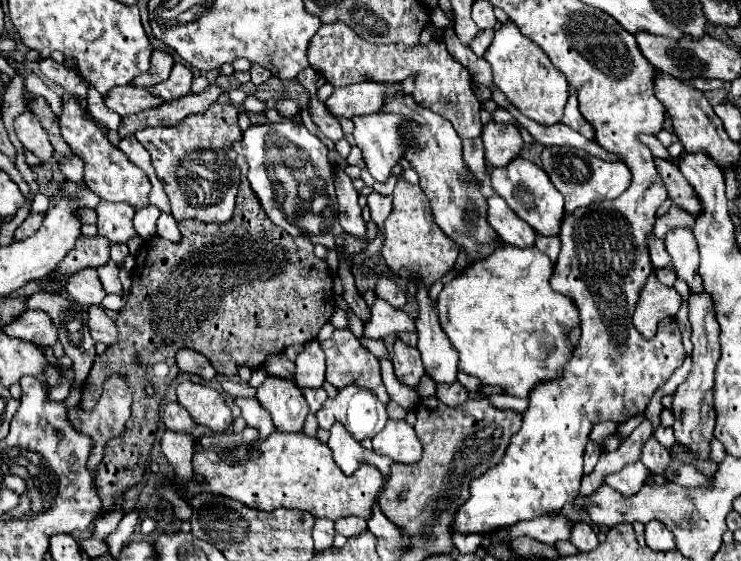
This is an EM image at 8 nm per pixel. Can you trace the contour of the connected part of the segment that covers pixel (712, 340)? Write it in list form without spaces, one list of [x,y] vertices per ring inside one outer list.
[[[689,291],[689,321],[693,327],[691,341],[693,341],[693,369],[683,385],[677,387],[673,395],[673,413],[675,413],[675,439],[689,447],[695,457],[709,457],[709,441],[713,439],[715,427],[715,409],[713,409],[713,381],[715,381],[715,365],[719,359],[719,323],[715,319],[715,301],[707,291],[695,295]]]

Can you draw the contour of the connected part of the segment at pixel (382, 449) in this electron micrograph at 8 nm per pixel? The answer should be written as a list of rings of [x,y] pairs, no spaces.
[[[387,421],[387,425],[373,437],[373,451],[391,457],[395,463],[417,463],[423,447],[407,421]]]

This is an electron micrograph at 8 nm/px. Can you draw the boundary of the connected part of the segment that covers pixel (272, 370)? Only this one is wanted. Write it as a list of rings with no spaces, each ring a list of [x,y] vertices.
[[[271,353],[267,357],[267,361],[263,363],[263,369],[269,375],[277,375],[277,377],[293,377],[295,365],[287,359],[285,353]]]

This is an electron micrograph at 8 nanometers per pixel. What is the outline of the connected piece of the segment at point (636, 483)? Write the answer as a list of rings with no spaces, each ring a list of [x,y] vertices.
[[[641,461],[623,467],[621,473],[611,473],[605,477],[605,483],[613,489],[617,489],[619,493],[635,493],[639,491],[639,487],[645,483],[645,479],[649,477],[649,471],[643,467]]]

